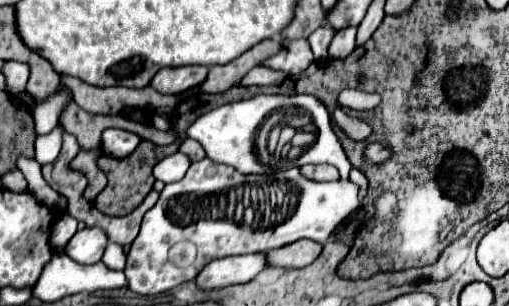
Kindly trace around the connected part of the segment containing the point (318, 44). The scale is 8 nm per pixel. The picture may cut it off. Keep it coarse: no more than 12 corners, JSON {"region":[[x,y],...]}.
{"region":[[321,26],[308,42],[314,60],[328,59],[334,29]]}

